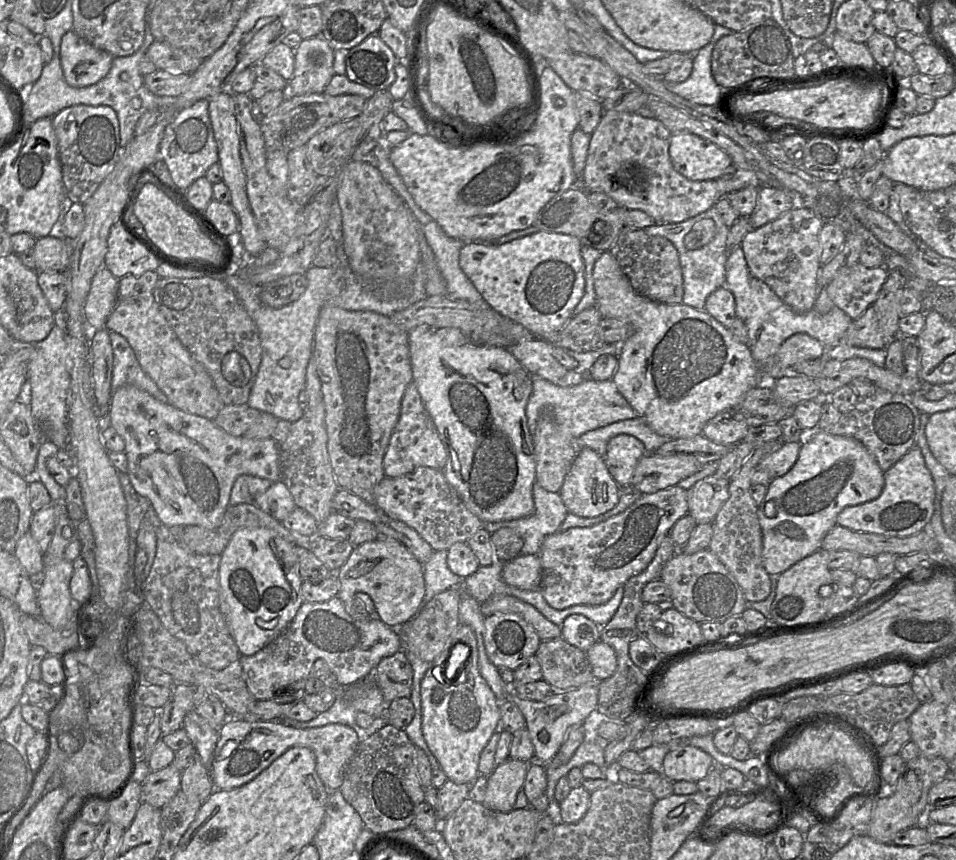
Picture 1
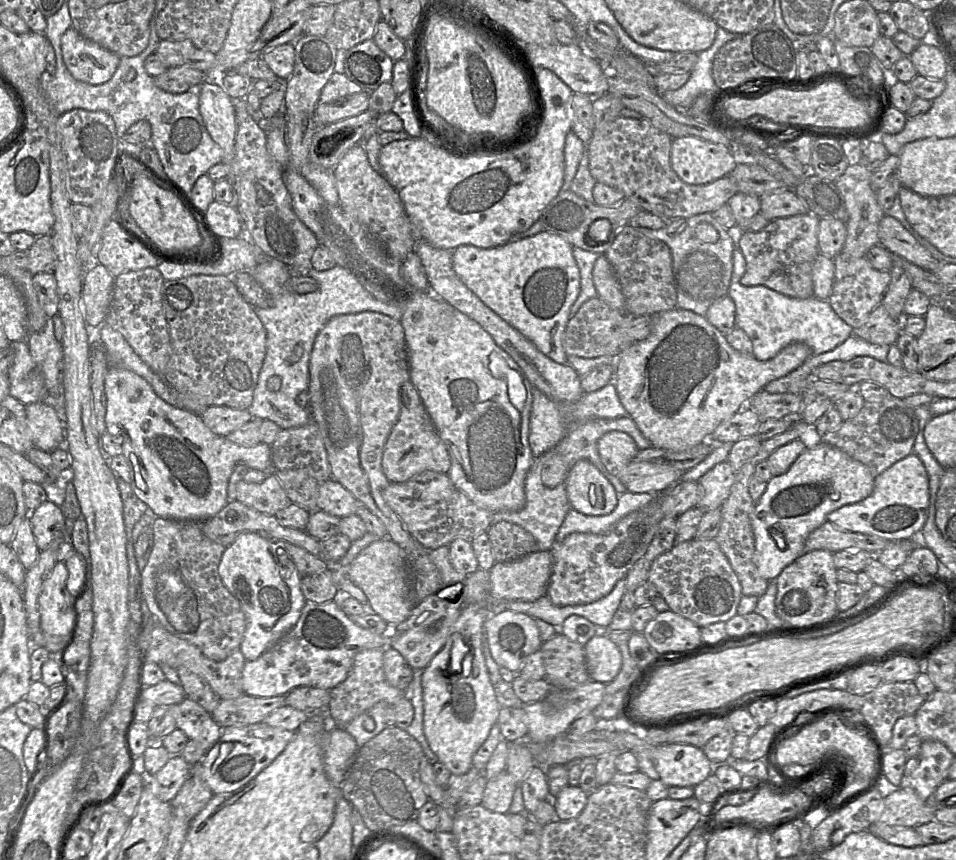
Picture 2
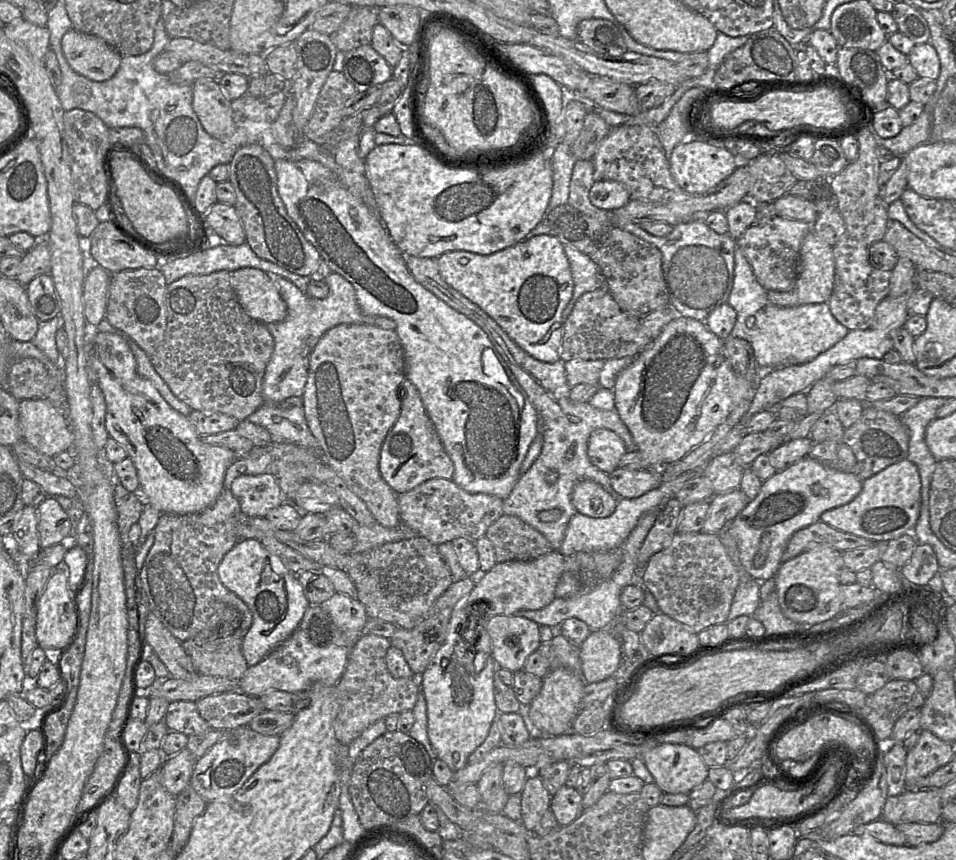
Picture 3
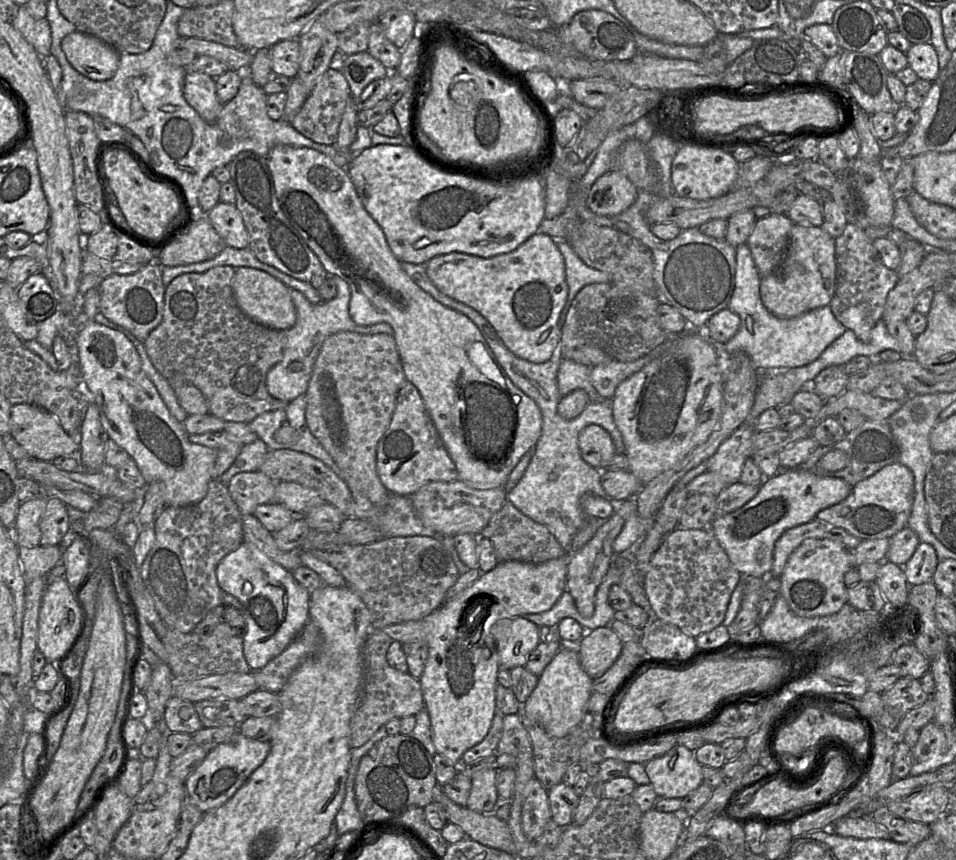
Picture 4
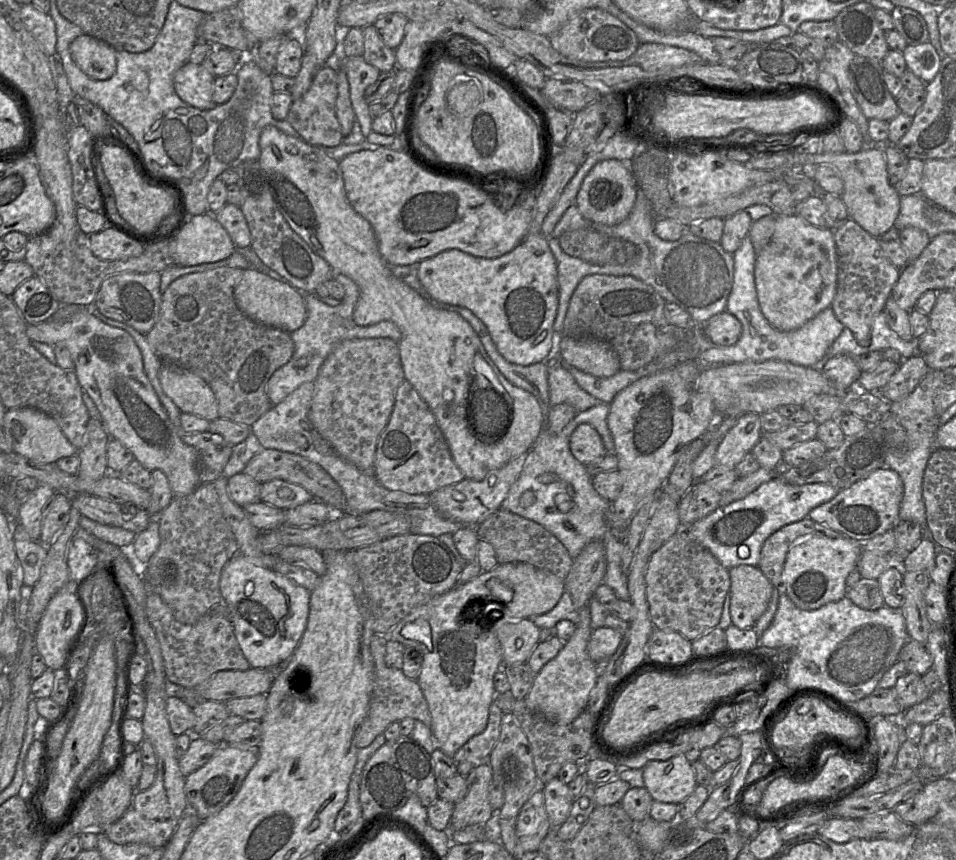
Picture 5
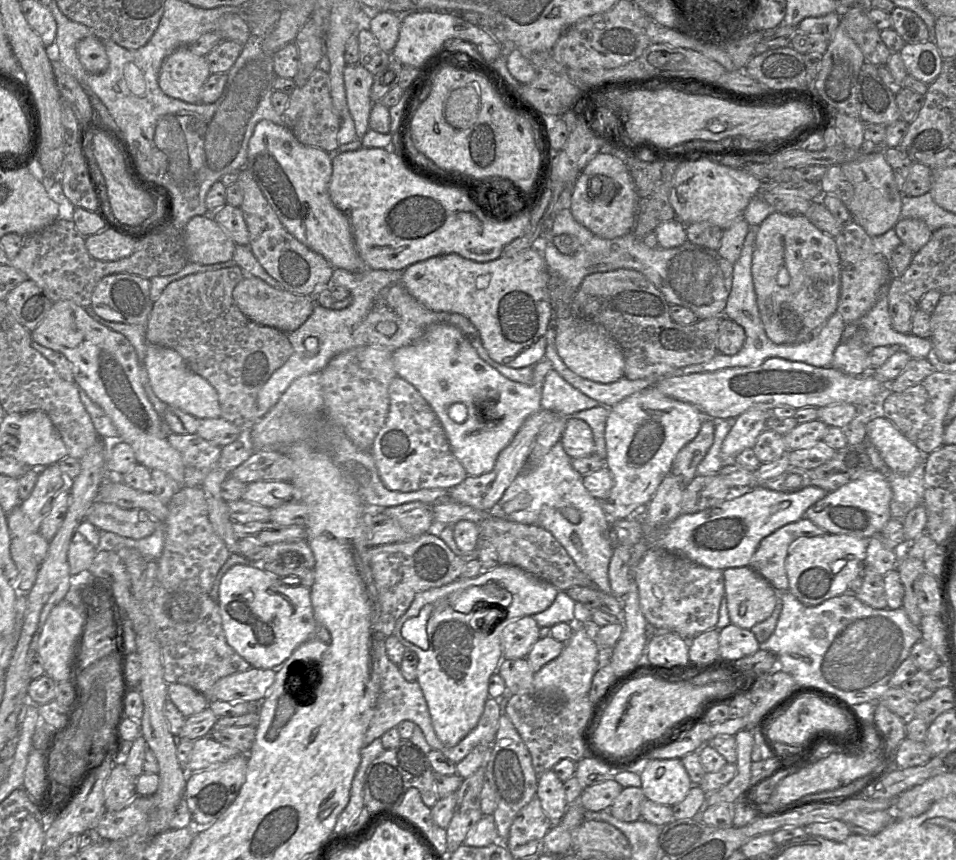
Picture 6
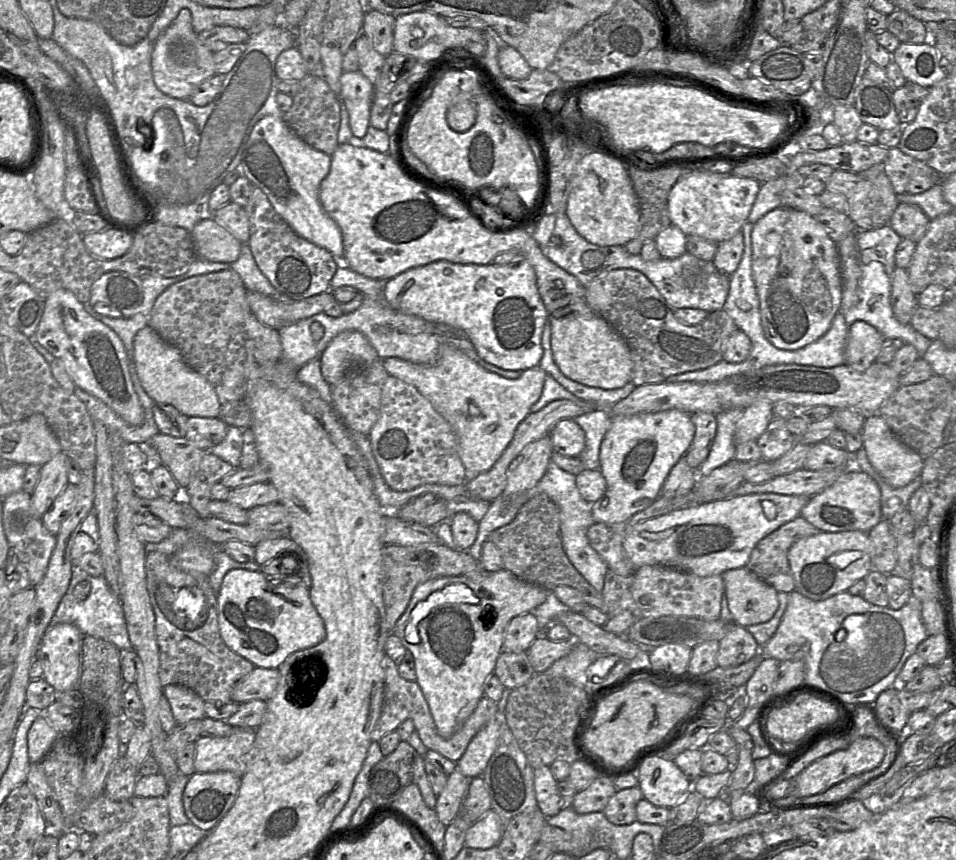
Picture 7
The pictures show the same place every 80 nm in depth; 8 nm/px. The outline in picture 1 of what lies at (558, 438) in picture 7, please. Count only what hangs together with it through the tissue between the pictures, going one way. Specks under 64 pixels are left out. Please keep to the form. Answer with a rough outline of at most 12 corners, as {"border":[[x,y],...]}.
{"border":[[619,434],[607,444],[605,463],[619,486],[631,485],[643,443]]}

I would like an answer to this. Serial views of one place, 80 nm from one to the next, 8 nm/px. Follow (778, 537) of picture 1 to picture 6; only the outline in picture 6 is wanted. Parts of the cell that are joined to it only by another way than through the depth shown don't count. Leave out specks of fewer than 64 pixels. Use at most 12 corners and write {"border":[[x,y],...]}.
{"border":[[755,487],[681,513],[653,549],[749,566],[761,540],[828,492]]}

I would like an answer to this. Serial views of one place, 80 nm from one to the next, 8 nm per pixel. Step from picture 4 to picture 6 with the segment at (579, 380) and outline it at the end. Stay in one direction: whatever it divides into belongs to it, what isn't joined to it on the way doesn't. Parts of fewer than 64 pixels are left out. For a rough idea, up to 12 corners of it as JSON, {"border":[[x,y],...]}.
{"border":[[551,369],[541,408],[571,417],[599,403]]}

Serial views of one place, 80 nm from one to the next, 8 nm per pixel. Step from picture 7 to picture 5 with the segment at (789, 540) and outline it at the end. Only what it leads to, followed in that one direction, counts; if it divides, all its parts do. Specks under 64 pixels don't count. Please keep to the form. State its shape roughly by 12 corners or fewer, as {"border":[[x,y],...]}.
{"border":[[806,517],[769,536],[758,568],[774,587],[790,548],[803,536],[840,538],[842,533]]}

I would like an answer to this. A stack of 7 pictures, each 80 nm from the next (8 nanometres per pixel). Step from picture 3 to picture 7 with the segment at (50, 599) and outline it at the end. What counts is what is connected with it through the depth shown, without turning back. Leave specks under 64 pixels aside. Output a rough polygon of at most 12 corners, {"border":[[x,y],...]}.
{"border":[[49,625],[37,658],[56,692],[78,687],[83,636]]}

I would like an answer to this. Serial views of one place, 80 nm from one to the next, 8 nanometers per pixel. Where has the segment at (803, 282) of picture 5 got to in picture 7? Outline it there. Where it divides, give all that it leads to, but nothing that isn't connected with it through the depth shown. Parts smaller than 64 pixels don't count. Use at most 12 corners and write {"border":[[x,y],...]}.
{"border":[[781,206],[754,223],[767,340],[797,350],[841,312],[837,243]]}

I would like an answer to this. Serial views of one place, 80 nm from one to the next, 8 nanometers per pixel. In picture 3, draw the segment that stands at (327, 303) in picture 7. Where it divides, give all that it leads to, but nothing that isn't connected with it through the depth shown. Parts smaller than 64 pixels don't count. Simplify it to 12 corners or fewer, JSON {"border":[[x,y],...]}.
{"border":[[231,272],[244,312],[262,324],[282,321],[287,306],[266,272]]}

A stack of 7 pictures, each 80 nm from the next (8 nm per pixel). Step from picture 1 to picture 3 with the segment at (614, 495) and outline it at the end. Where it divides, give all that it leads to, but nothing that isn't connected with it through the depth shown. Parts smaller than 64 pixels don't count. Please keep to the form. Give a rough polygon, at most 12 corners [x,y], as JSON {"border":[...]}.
{"border":[[578,482],[576,511],[591,518],[614,513],[617,500],[600,484]]}

